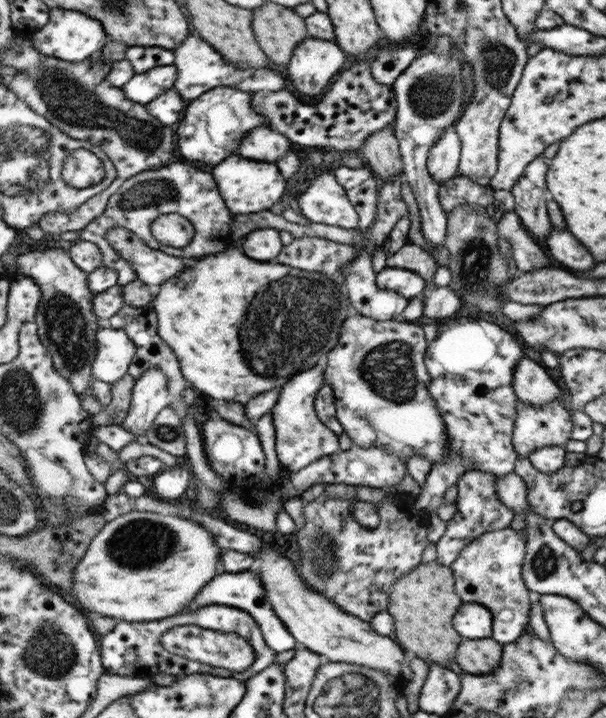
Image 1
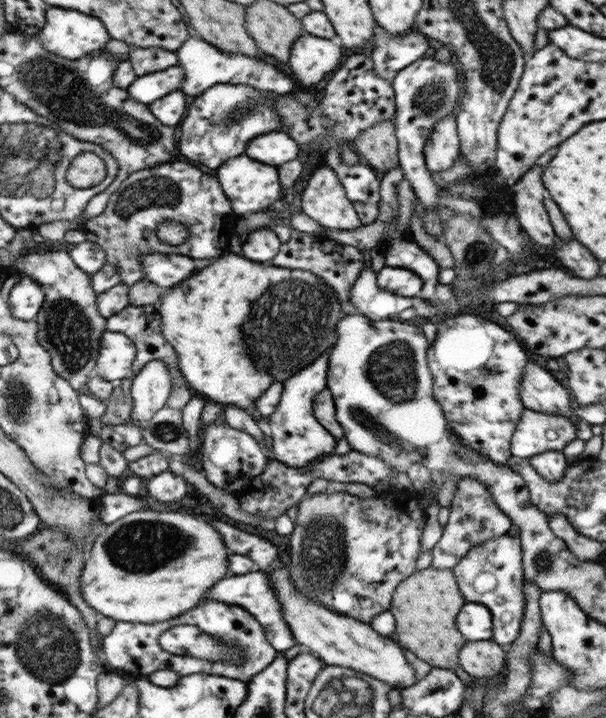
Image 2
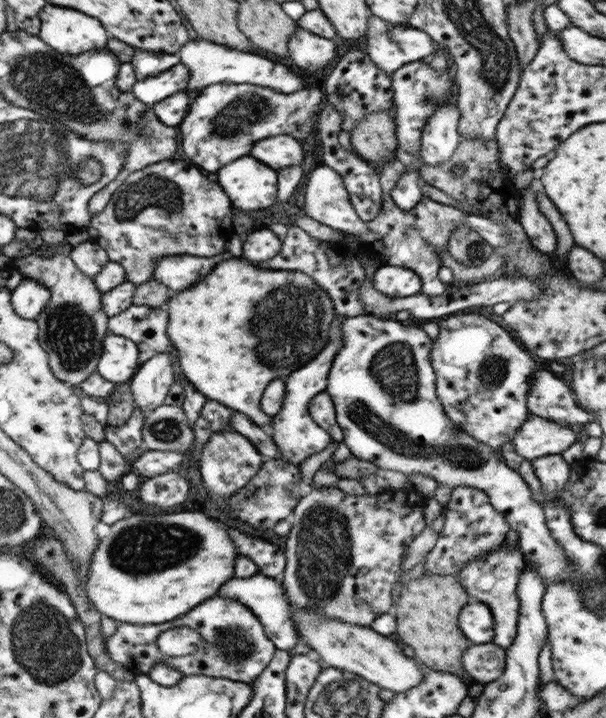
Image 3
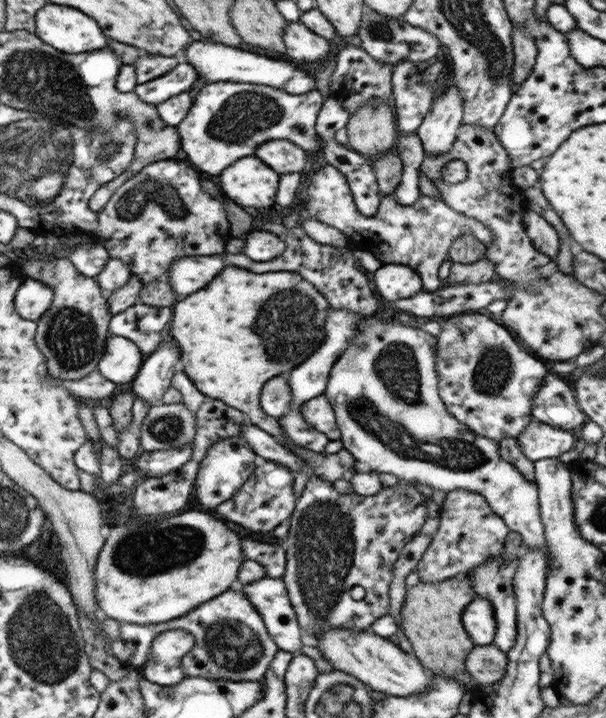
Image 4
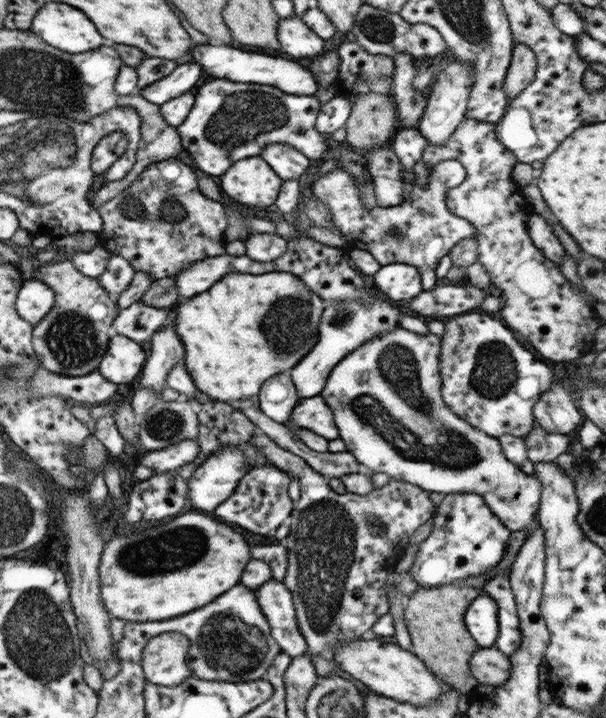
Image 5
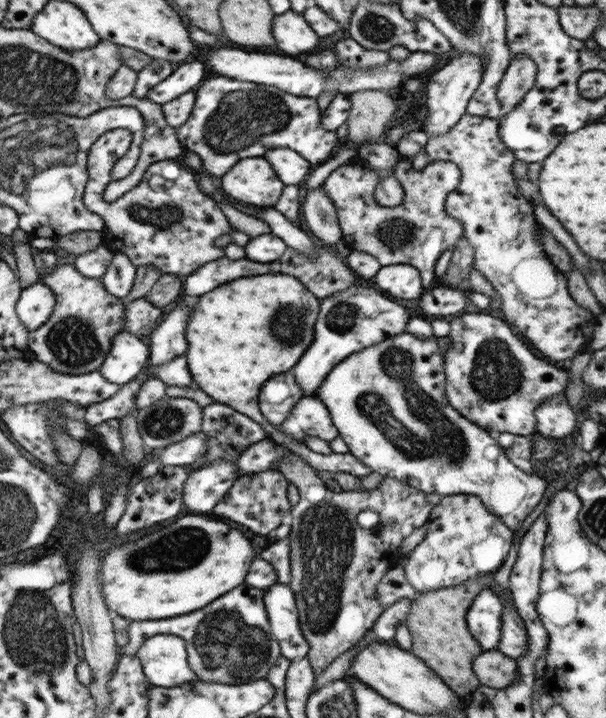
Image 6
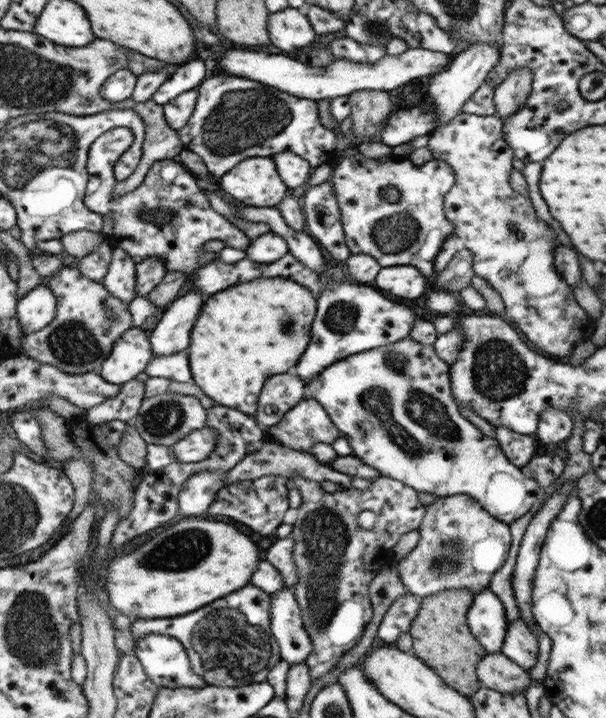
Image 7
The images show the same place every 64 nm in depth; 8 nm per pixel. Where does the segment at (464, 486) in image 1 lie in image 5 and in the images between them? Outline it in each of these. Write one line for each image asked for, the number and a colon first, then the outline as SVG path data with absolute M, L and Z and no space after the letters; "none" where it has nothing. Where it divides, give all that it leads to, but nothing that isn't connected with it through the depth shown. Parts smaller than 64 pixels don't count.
2: M469 476L457 480L455 494L451 498L449 508L451 508L451 514L447 518L447 524L443 526L441 540L431 548L431 566L437 570L455 568L459 564L459 560L463 560L467 556L467 552L471 552L475 546L481 546L491 538L505 536L511 528L511 520L497 508L489 490L481 482L477 482L475 478L469 478Z
3: M457 486L443 508L443 528L437 536L435 546L425 552L423 568L427 574L455 576L467 562L475 560L481 554L497 550L505 542L507 532L509 528L505 516L489 504L489 498L483 490L471 486Z
4: M467 490L449 492L439 506L439 528L431 536L431 542L425 544L413 572L419 582L441 582L467 576L477 566L503 554L503 540L507 534L505 522L489 508L481 494Z
5: M447 494L437 506L435 506L435 514L433 514L433 524L431 524L431 534L421 542L421 544L417 544L413 550L411 550L411 554L415 556L413 558L413 564L409 566L409 576L413 578L413 582L415 584L419 584L419 586L423 586L423 588L435 588L435 586L445 586L445 584L453 584L453 582L457 582L457 580L465 580L465 578L469 578L469 576L479 576L479 574L485 574L485 572L489 572L491 568L495 568L497 564L499 564L499 560L503 558L503 554L505 554L505 548L507 548L507 538L509 538L509 530L505 528L505 524L501 524L501 520L487 508L487 504L483 502L483 498L481 496L475 496L475 494Z

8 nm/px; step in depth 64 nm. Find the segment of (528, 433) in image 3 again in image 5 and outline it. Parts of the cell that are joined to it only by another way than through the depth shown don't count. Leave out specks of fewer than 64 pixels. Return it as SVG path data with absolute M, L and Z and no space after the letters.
M533 426L527 436L523 436L527 446L527 458L537 462L555 462L555 458L563 452L567 452L567 434L555 434L547 432L541 426Z

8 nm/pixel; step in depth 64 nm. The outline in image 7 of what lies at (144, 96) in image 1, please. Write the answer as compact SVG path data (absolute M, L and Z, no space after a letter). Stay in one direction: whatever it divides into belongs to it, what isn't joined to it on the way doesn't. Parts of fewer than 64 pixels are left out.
M189 60L183 66L175 66L171 78L167 78L159 90L153 94L153 102L165 106L169 104L173 98L177 98L181 92L187 92L191 88L195 88L201 80L203 80L205 68L201 60Z

